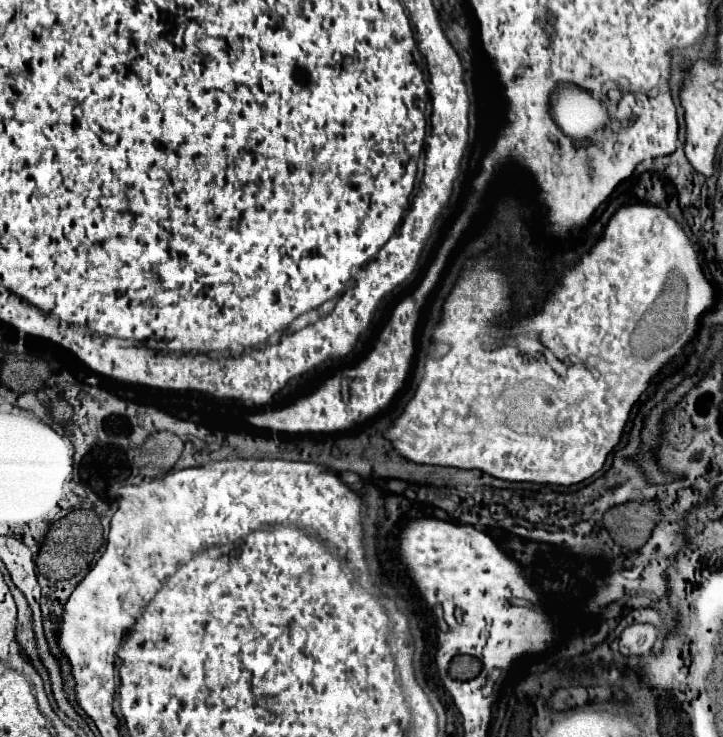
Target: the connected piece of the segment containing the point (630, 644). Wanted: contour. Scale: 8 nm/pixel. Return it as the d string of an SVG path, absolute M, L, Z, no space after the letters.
M629 625L623 633L621 633L621 641L619 641L619 651L623 655L645 655L651 651L653 643L657 641L657 627L653 625Z

